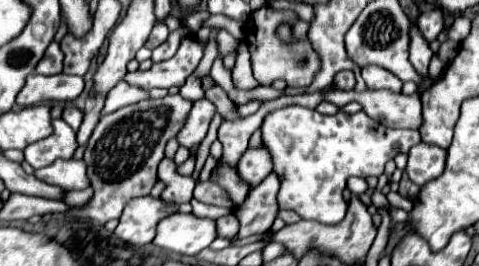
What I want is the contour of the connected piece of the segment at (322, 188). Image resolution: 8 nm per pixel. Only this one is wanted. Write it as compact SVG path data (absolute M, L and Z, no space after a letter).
M293 104L281 110L273 110L271 114L265 116L261 124L261 140L273 158L273 172L281 180L281 188L277 194L279 210L295 210L305 220L337 224L345 218L345 212L347 212L347 202L343 198L347 178L381 176L385 162L393 160L395 154L399 152L409 152L411 146L421 142L421 136L417 130L395 130L395 128L381 126L379 122L371 120L363 110L357 114L345 114L339 110L333 116L323 116L323 114L317 114L317 110Z

